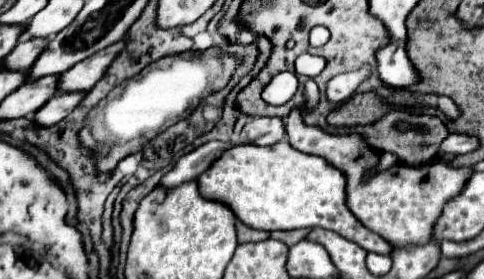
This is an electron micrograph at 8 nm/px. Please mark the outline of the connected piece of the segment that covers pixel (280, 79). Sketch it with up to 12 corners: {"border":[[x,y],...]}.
{"border":[[293,72],[277,74],[263,90],[267,104],[285,104],[297,92]]}

